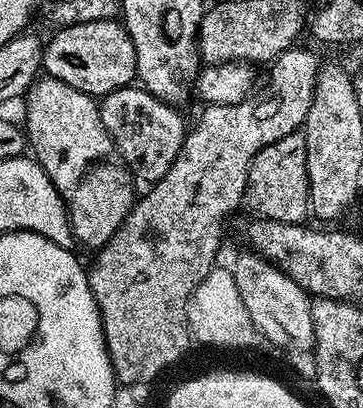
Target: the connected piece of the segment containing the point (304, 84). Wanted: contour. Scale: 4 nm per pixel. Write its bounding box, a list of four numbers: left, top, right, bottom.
[87,44,321,385]

